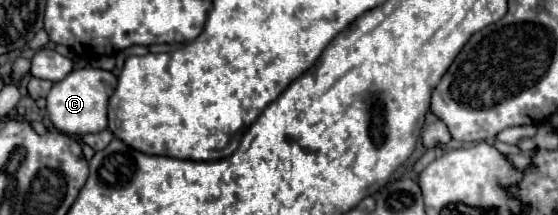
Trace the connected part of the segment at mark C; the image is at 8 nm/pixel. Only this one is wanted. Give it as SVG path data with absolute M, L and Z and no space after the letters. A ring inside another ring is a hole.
M86 67L86 69L74 69L66 79L60 83L54 83L46 97L46 111L52 121L52 125L68 135L88 135L88 133L100 133L108 127L108 99L112 97L116 89L116 77L110 71Z

